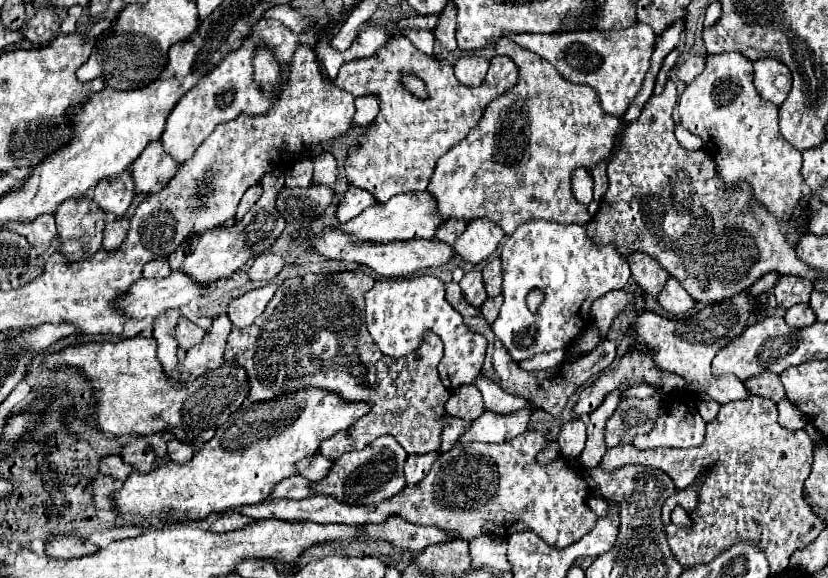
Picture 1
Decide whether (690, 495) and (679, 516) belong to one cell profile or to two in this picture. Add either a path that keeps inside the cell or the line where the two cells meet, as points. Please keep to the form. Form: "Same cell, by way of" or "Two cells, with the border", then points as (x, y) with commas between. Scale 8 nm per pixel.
Two cells, with the border (671, 522), (671, 513), (677, 506), (681, 506), (688, 513)

